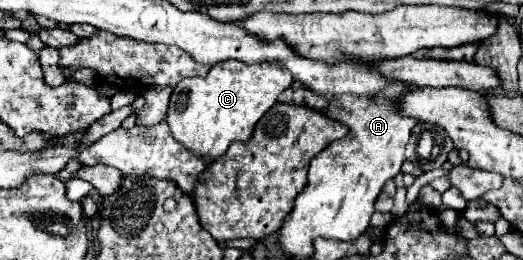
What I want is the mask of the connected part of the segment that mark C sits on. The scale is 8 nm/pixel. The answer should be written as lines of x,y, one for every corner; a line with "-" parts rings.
226,60
214,64
204,78
186,78
174,88
166,122
180,144
204,160
216,160
228,150
230,142
250,140
256,122
292,82
294,78
280,64
248,66
238,60

